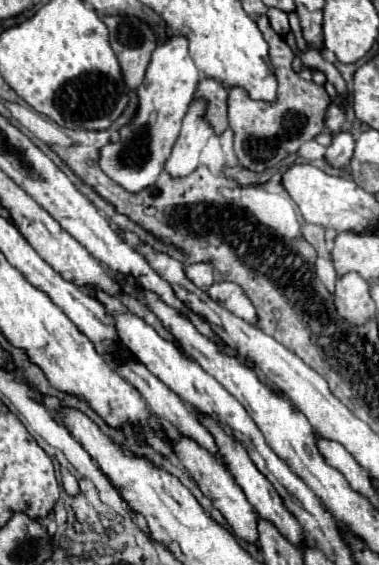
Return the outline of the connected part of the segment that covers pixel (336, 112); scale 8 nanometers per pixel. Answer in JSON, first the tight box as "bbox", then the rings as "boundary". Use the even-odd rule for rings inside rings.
{"bbox":[326,103,346,133],"boundary":[[[332,103],[332,105],[328,107],[326,127],[328,127],[332,133],[336,133],[336,131],[340,131],[340,129],[346,127],[346,115],[344,115],[344,111],[342,111],[336,103]]]}

